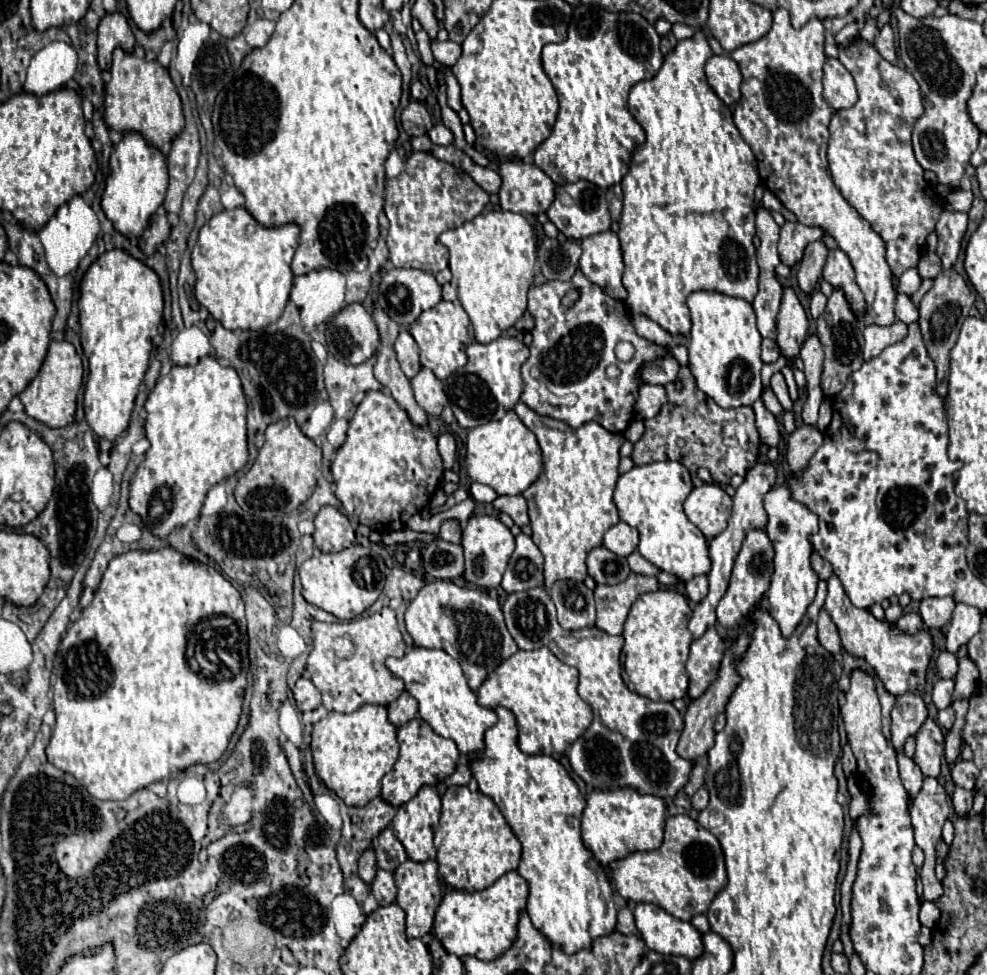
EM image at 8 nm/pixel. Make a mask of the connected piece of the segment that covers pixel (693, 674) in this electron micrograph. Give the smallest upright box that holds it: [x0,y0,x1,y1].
[686,626,726,698]

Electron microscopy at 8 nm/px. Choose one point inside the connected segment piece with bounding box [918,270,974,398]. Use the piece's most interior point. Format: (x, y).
(942, 311)

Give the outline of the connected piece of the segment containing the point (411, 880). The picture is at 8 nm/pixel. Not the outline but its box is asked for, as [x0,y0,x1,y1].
[394,860,442,938]

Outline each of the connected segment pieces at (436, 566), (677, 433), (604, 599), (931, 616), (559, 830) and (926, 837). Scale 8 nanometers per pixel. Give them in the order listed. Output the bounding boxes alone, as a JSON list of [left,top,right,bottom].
[[422,538,464,580],[632,366,760,486],[594,574,658,636],[920,598,956,628],[470,708,616,954],[912,778,950,850]]

